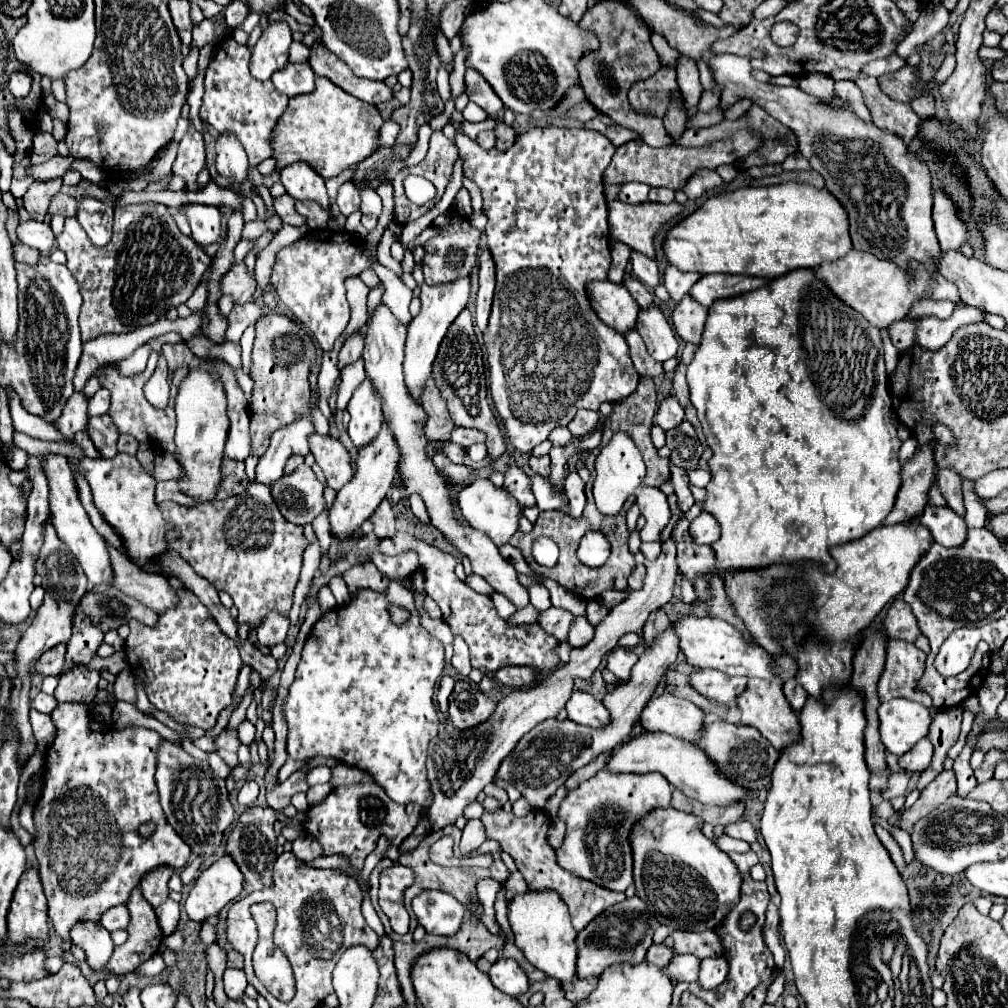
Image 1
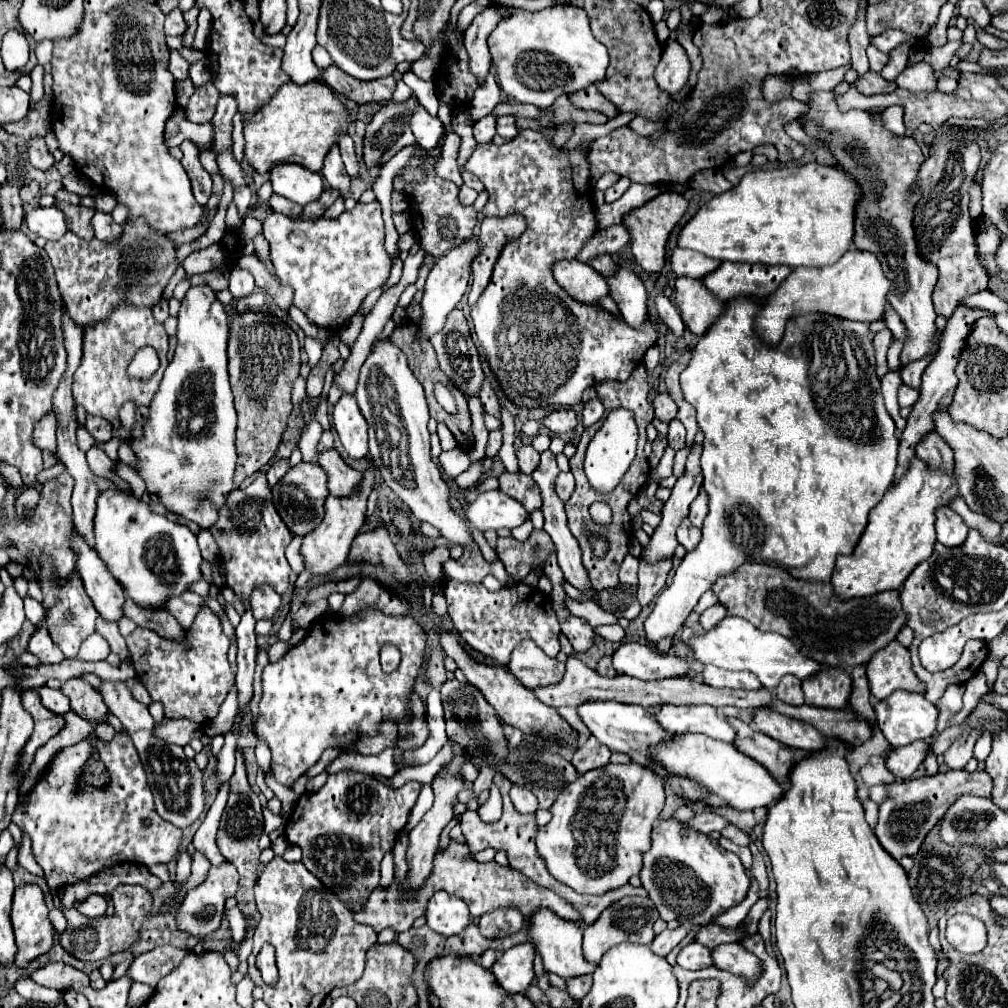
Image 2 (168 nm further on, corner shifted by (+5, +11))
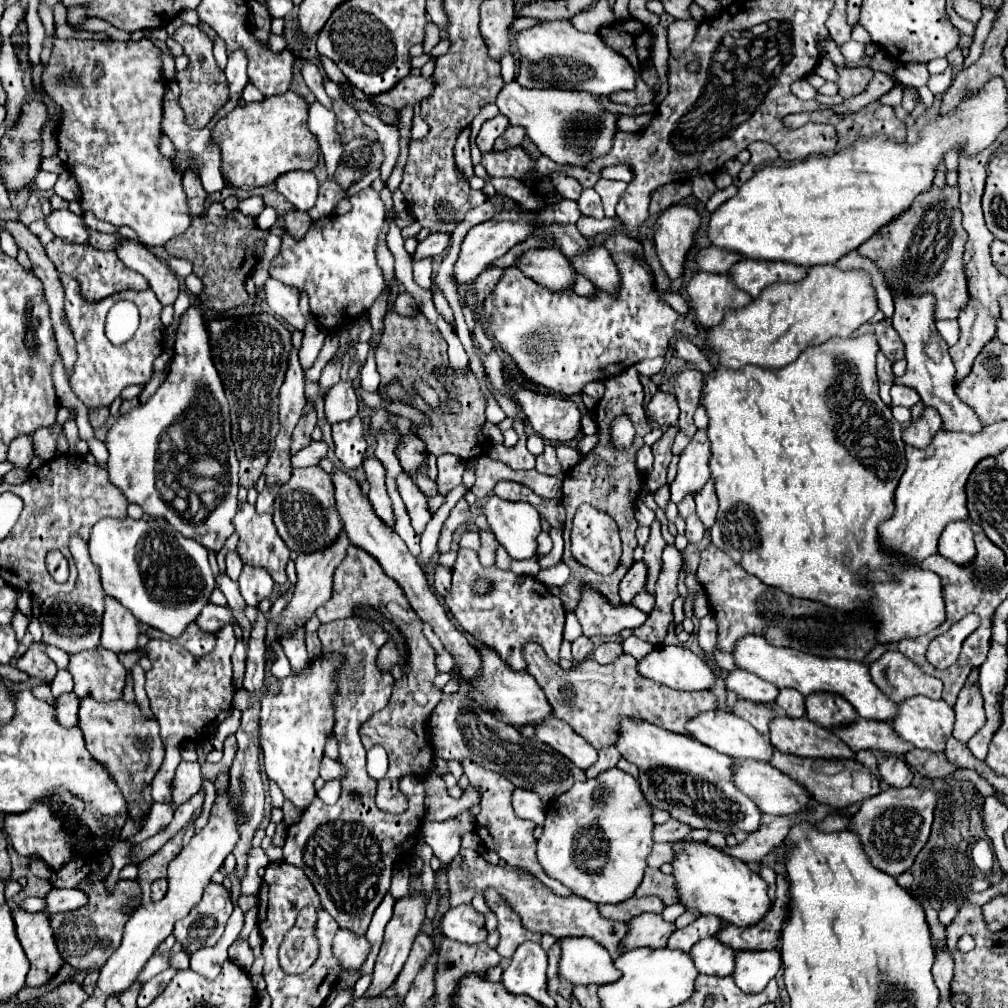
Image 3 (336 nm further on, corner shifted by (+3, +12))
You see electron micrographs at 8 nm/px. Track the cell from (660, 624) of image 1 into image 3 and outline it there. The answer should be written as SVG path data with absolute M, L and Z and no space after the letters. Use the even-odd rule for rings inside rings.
M654 520L650 526L650 538L644 546L644 562L648 566L648 580L646 580L646 592L654 594L660 570L662 570L662 550L664 550L664 538L660 532L660 522Z

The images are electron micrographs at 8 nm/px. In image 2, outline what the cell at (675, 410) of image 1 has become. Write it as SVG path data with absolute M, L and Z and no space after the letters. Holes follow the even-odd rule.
M668 393L656 395L654 401L652 401L652 405L654 405L656 417L658 417L660 421L664 421L664 423L672 421L672 419L676 417L676 413L678 413L678 405L672 401L672 397L670 397Z

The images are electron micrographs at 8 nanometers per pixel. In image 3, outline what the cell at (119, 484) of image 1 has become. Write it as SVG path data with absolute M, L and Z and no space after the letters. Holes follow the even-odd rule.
M102 518L92 526L90 534L90 556L100 566L100 582L106 594L120 600L124 608L128 608L136 620L166 632L168 636L176 638L184 632L188 622L194 622L200 614L200 608L210 600L210 592L216 586L208 564L208 550L182 536L180 532L172 530L170 526L152 526L148 520L134 520L126 518Z

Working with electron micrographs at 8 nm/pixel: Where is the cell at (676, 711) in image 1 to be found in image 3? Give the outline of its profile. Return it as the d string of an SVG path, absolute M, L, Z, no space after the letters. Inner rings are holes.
M710 710L710 712L702 712L694 718L690 718L686 722L686 730L698 742L702 742L702 744L706 744L706 746L710 746L722 754L728 754L728 756L756 758L756 760L764 760L764 762L768 762L772 756L772 746L770 746L770 740L766 736L756 732L752 728L752 724L748 724L746 720L742 720L734 714L728 714L724 710Z

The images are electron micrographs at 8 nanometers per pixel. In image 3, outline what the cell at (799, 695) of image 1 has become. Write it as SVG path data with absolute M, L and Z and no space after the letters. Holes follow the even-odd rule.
M782 688L778 698L776 698L776 704L786 712L786 716L790 718L802 718L806 714L806 708L804 708L804 696L794 690L794 688Z

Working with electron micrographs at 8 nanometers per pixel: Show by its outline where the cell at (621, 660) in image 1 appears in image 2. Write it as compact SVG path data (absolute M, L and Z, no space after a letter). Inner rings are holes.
M622 643L614 651L612 661L618 673L646 681L686 677L690 673L690 665L684 657L672 653L658 653L654 647L644 643Z

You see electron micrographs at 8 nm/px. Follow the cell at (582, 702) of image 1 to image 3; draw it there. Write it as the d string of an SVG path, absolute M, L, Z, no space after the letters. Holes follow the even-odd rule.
M620 716L616 744L622 758L640 768L640 786L654 808L668 810L672 818L692 826L710 828L722 834L752 834L760 826L760 810L732 784L730 758L700 744L698 740L670 732L648 720Z

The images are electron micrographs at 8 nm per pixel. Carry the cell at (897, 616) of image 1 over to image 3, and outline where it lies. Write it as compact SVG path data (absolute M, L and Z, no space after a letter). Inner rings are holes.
M708 544L700 554L696 578L704 586L710 608L716 616L720 650L730 652L734 640L744 636L744 632L752 632L768 636L770 644L796 648L820 658L864 662L870 650L878 644L878 622L866 612L866 606L852 612L836 612L822 602L794 598L780 588L768 586L760 578L748 574L728 554L718 552L718 548L712 544Z

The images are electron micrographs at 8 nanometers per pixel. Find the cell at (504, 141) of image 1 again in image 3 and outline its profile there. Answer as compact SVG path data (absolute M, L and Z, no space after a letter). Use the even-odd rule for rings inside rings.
M508 126L506 132L496 140L494 148L496 150L506 150L506 148L512 148L512 146L520 146L522 140L524 140L526 132L524 128L518 128L518 126Z

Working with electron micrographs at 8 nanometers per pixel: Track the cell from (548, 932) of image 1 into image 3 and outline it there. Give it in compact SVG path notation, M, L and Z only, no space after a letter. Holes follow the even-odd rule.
M560 938L558 974L576 984L604 984L616 982L620 970L614 966L606 948L588 938Z

